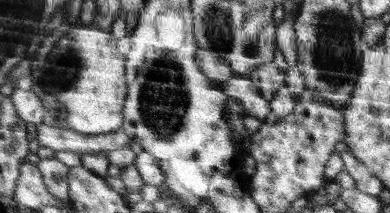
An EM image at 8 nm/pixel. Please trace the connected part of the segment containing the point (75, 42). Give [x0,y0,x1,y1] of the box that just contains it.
[31,24,127,135]

